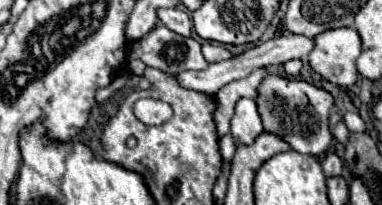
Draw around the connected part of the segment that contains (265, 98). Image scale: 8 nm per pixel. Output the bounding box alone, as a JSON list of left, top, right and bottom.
[257,75,333,155]

